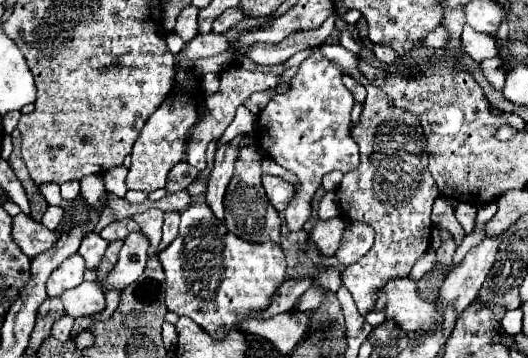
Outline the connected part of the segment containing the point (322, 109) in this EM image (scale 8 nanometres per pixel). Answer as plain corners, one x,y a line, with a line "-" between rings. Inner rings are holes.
315,48
315,54
299,66
297,76
291,80
291,90
275,96
257,116
259,148
279,166
293,172
301,182
301,188
285,210
285,222
291,232
301,230
307,222
311,214
311,198
321,186
323,174
331,170
351,172
359,166
359,148
349,136
351,108
355,100
343,86
341,76
341,70

